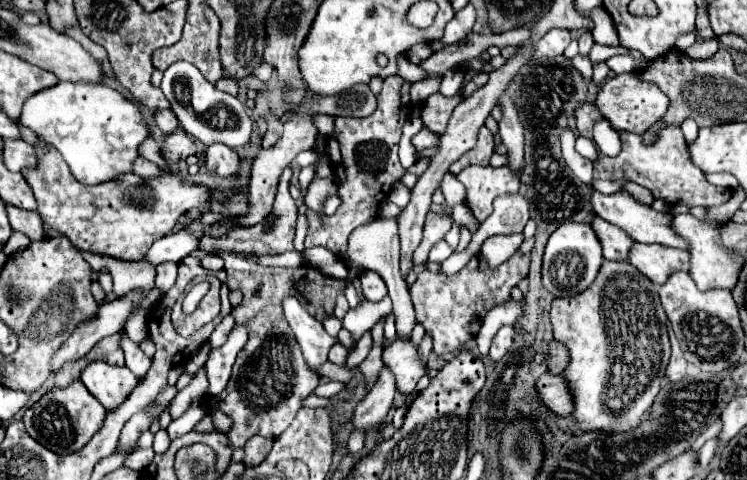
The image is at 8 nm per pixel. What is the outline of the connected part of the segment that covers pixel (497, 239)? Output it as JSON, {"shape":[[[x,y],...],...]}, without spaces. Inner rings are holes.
{"shape":[[[512,234],[512,236],[490,236],[482,244],[482,258],[490,268],[498,268],[502,262],[506,262],[522,244],[522,234]]]}

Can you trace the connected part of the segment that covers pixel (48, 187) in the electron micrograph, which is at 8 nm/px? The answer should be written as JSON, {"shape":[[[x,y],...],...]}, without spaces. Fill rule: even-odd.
{"shape":[[[40,136],[34,144],[34,152],[38,164],[24,168],[22,176],[34,190],[42,222],[64,234],[76,248],[92,254],[140,260],[152,242],[174,230],[184,212],[206,206],[210,198],[206,186],[188,184],[176,174],[160,174],[156,178],[122,174],[102,184],[84,186],[72,176],[62,154]]]}

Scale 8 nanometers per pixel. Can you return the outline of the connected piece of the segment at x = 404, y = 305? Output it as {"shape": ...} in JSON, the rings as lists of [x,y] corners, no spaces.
{"shape":[[[376,218],[368,226],[360,226],[350,234],[348,242],[348,266],[362,266],[366,270],[374,270],[382,276],[382,280],[388,286],[392,304],[394,304],[394,316],[396,316],[396,334],[400,340],[410,340],[410,334],[416,326],[416,312],[412,306],[412,300],[408,298],[408,284],[400,274],[400,250],[398,250],[398,224],[394,218]]]}

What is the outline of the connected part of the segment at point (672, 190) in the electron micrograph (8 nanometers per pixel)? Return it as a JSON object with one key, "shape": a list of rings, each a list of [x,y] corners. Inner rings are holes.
{"shape":[[[664,124],[656,134],[652,144],[642,140],[642,134],[620,132],[622,152],[614,158],[614,174],[594,174],[596,180],[620,180],[628,178],[644,188],[648,188],[654,198],[662,198],[670,204],[686,204],[686,206],[720,206],[728,202],[730,190],[714,186],[706,180],[706,174],[696,168],[688,158],[686,140],[678,126]]]}

